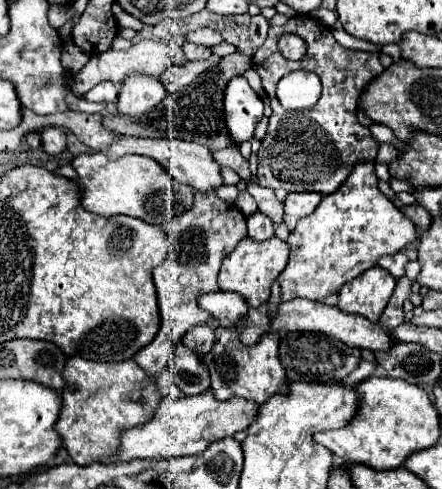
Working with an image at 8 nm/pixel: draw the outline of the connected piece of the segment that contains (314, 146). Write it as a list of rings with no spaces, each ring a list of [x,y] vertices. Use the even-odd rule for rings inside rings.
[[[295,16],[285,26],[271,26],[263,46],[253,56],[253,68],[259,72],[263,88],[271,100],[271,118],[265,138],[261,140],[259,158],[259,186],[283,188],[289,192],[319,192],[321,196],[333,194],[347,180],[357,162],[371,162],[377,156],[379,144],[371,138],[369,128],[357,122],[357,102],[365,82],[383,72],[379,54],[349,50],[341,46],[331,30],[311,16]],[[283,34],[297,34],[305,40],[307,52],[301,60],[291,62],[283,58],[277,48],[277,38]],[[291,70],[315,72],[321,78],[323,94],[309,110],[289,112],[283,110],[275,96],[277,82]]]

